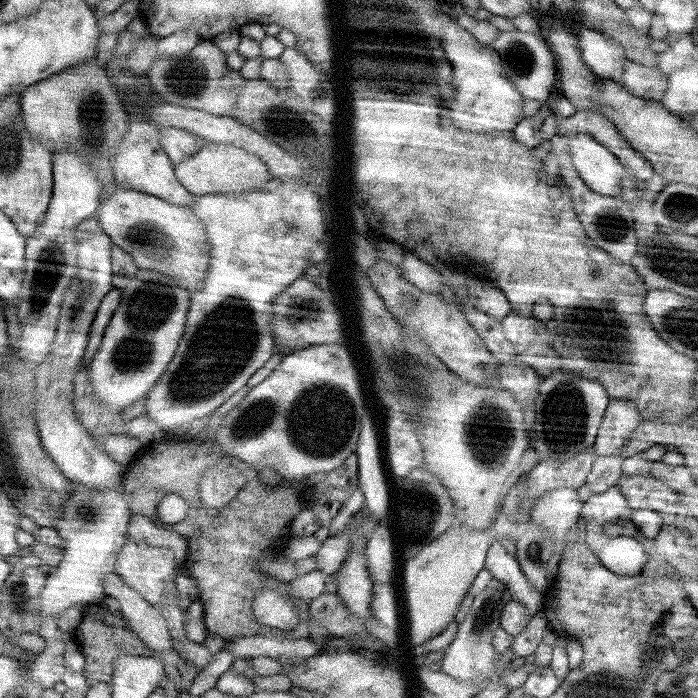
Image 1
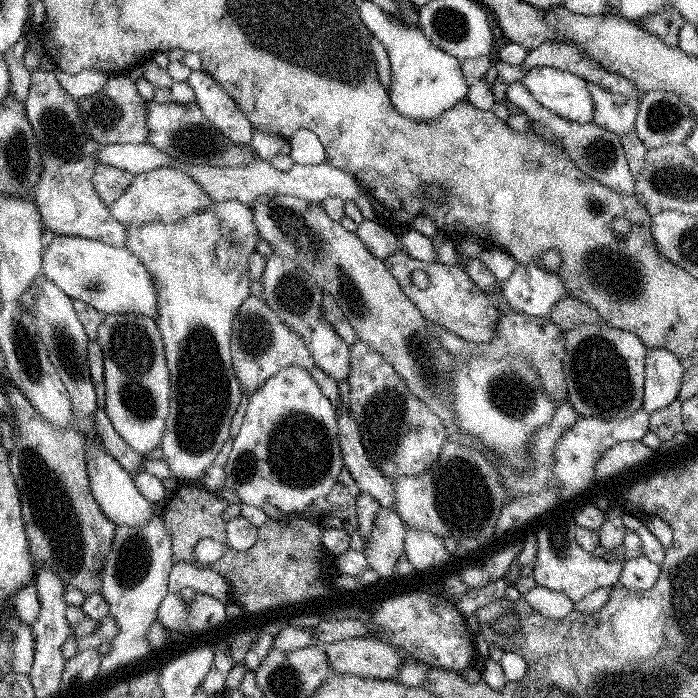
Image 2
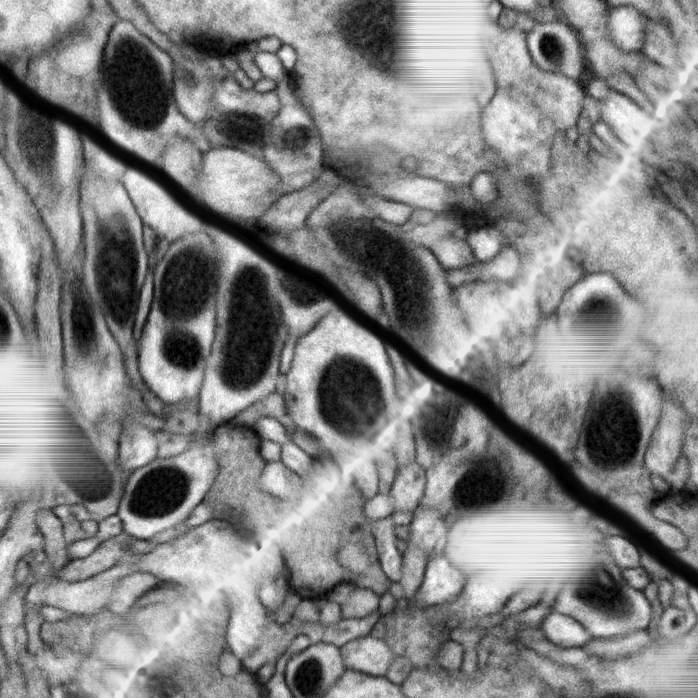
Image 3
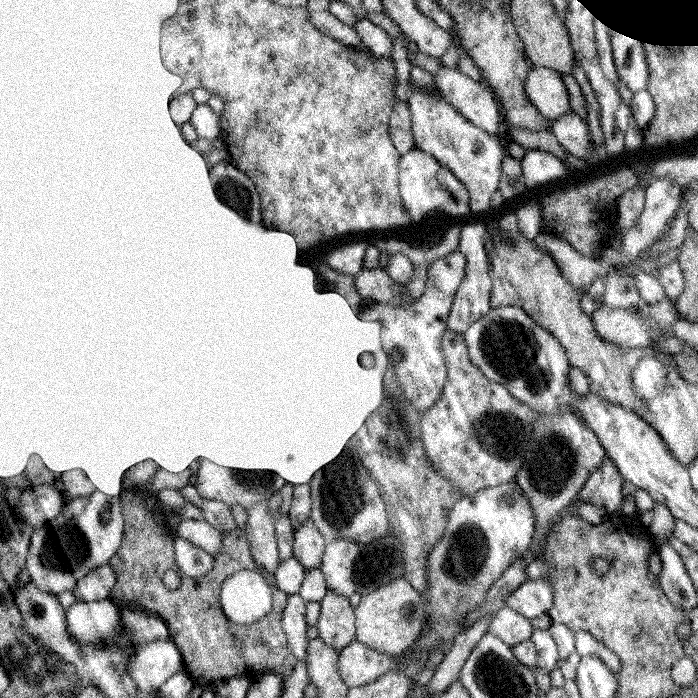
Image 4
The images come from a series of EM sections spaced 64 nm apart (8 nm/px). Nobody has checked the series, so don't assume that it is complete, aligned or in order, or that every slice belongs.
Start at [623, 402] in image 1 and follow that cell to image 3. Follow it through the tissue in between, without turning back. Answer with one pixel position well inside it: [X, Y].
[665, 450]

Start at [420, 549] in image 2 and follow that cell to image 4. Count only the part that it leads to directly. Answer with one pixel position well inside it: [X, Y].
[337, 621]

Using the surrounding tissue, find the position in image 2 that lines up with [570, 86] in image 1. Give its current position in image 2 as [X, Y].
[518, 29]

